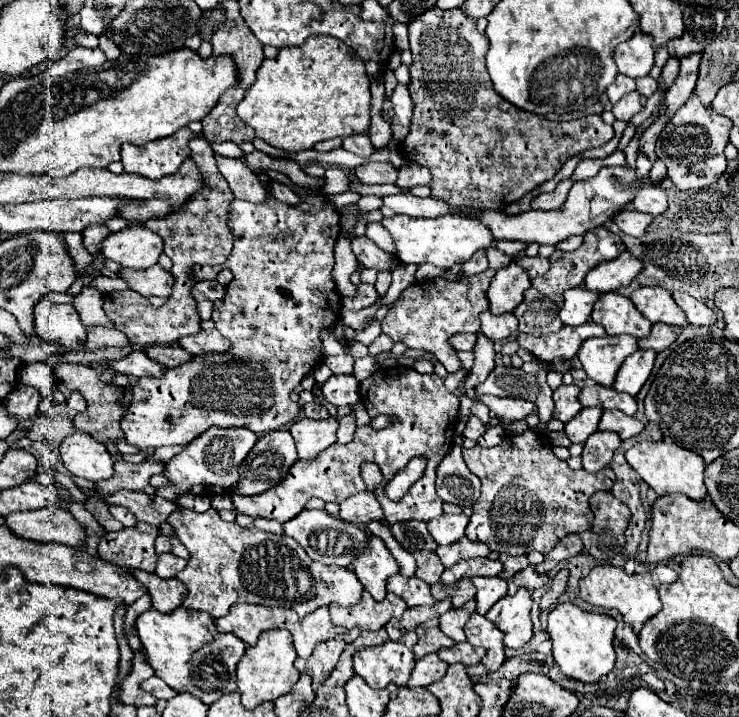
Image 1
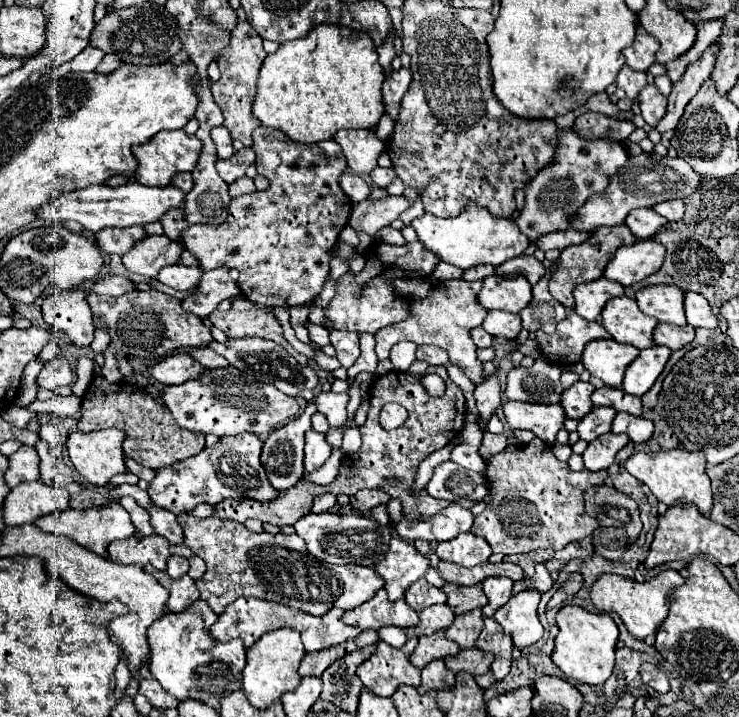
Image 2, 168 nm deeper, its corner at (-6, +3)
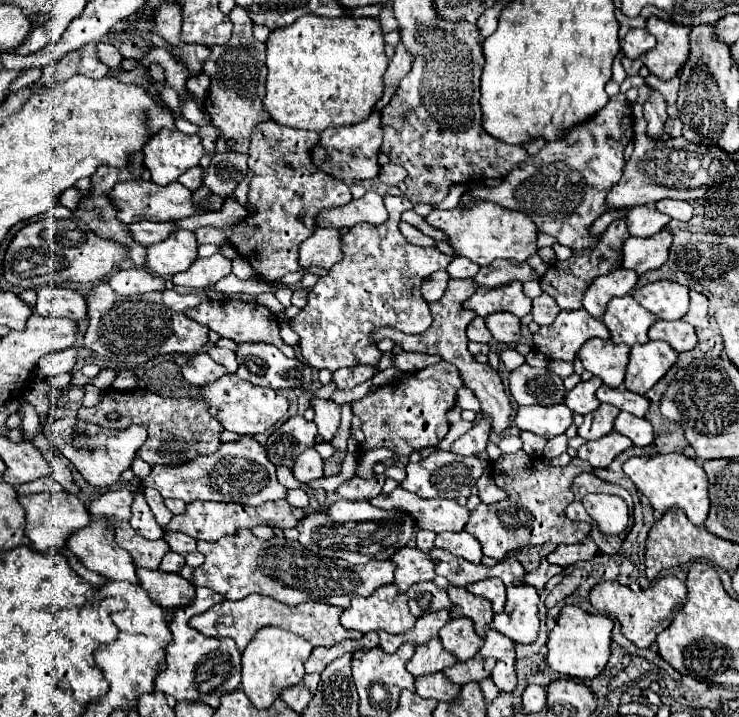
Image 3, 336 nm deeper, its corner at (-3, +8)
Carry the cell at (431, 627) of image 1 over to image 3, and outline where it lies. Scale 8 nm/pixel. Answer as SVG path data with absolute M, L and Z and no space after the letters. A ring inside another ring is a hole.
M435 638L425 646L415 648L413 658L407 662L407 670L417 678L433 672L441 672L447 666L453 666L457 660L441 646L441 642Z

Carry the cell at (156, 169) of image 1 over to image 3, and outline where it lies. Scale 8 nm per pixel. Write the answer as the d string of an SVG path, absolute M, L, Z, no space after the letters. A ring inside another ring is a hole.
M159 130L143 146L145 166L155 184L175 182L185 170L199 164L203 156L201 138L197 134L183 134L179 130Z

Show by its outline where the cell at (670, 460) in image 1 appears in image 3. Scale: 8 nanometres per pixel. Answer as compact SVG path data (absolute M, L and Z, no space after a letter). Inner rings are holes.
M665 454L665 456L641 456L629 458L623 464L623 472L635 484L635 488L645 494L653 506L653 510L665 514L671 508L683 510L687 518L695 526L703 526L709 514L709 498L707 498L707 476L701 464L683 454Z

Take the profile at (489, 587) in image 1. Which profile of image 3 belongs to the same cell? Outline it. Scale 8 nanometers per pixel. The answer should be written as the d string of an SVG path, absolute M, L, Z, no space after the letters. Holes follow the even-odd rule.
M487 578L487 580L481 580L481 582L475 582L471 586L467 586L467 590L475 596L481 596L481 598L487 598L491 604L493 604L493 612L499 614L505 606L505 586L499 578Z

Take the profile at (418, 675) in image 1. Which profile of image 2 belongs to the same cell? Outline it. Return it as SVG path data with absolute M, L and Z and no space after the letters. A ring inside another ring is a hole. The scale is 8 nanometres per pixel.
M436 659L434 663L428 663L424 669L422 669L422 685L418 687L420 693L426 693L428 689L448 689L452 687L456 681L456 675L446 669L444 661L442 659Z

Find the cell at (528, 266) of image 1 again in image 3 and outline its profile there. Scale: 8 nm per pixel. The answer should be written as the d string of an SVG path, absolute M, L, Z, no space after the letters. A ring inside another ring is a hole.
M495 260L491 266L483 266L477 272L477 276L473 278L473 282L477 282L477 286L489 286L489 288L499 286L509 280L519 280L519 282L537 280L537 274L533 272L533 268L527 262Z

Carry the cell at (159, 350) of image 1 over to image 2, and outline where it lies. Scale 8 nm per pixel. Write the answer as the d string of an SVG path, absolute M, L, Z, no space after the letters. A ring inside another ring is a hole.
M196 347L196 349L190 349L190 357L192 357L192 359L198 359L198 363L202 363L202 367L206 367L206 369L226 367L226 365L228 365L228 361L226 361L222 355L214 353L214 351L208 349L208 347Z

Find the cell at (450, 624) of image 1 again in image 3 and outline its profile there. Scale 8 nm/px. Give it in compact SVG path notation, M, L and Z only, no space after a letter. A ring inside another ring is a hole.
M451 618L439 632L439 640L447 652L451 652L459 662L467 662L473 658L479 648L483 646L483 640L473 630L473 622L469 618Z

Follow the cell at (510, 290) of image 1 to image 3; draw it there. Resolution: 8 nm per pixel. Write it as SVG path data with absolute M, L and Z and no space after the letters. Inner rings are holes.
M509 282L497 288L481 286L463 302L463 308L473 310L477 316L489 316L495 312L511 312L519 318L531 312L531 300L523 294L521 282Z

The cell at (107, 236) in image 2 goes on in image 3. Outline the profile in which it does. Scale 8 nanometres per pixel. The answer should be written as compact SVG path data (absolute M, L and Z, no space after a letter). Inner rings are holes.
M135 222L135 226L129 226L131 234L137 242L151 246L155 242L161 242L173 234L173 230L179 230L171 222Z

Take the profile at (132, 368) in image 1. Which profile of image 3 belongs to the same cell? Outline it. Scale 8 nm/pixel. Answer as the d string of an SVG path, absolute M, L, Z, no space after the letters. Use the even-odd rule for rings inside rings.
M205 352L191 356L189 364L183 368L183 378L193 386L211 384L217 378L221 378L223 374L227 374L227 370L223 366L219 366L217 362L213 362Z

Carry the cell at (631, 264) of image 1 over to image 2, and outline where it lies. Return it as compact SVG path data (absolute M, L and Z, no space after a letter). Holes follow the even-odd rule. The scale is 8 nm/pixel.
M638 239L634 245L624 245L616 251L612 261L606 265L604 277L628 287L656 273L662 267L662 259L664 247L660 243Z

